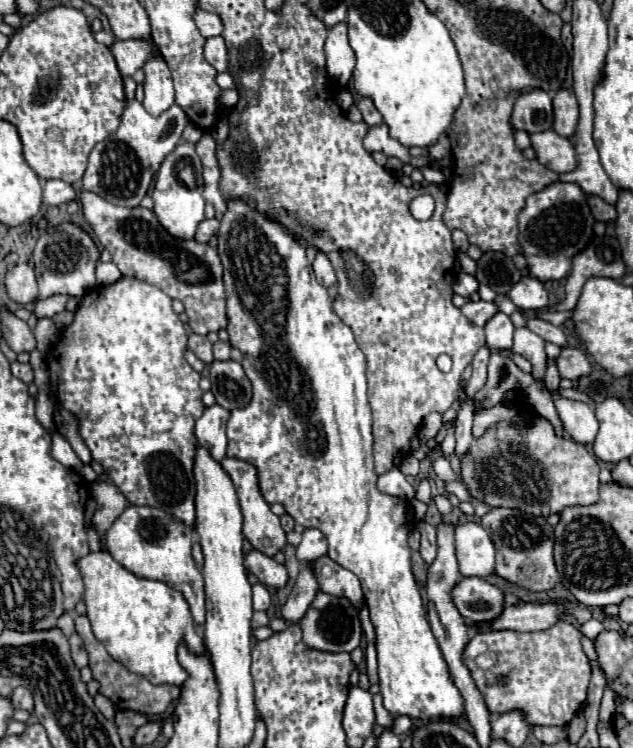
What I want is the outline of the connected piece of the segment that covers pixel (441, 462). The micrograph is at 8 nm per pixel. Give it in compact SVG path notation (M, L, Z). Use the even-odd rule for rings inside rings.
M437 456L437 458L433 460L433 470L435 470L435 474L437 474L443 482L459 480L459 474L455 474L455 472L451 470L451 464L449 464L449 460L447 460L445 456Z

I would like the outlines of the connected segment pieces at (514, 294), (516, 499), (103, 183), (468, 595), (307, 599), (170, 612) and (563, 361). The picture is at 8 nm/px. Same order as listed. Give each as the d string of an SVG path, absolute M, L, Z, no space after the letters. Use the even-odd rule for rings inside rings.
M523 276L517 284L513 284L513 288L509 290L509 298L517 308L525 310L541 310L549 302L545 286L529 276Z
M533 416L533 424L529 424L529 428L509 428L509 424L497 424L497 428L489 428L485 436L479 436L471 442L469 452L459 464L459 474L469 494L493 508L517 508L533 516L549 516L561 512L565 506L595 504L599 500L599 464L595 456L589 454L583 444L571 438L559 438L551 422L543 416Z
M129 100L121 116L121 126L91 150L81 188L87 192L97 192L97 196L117 206L139 206L153 182L157 168L161 166L161 160L165 160L165 156L179 144L187 122L187 114L177 104L155 118L143 108L141 102Z
M477 576L463 578L451 590L451 600L459 614L471 622L489 622L503 610L503 592Z
M303 566L303 570L299 572L297 582L295 582L295 586L293 586L287 602L281 608L283 618L287 622L297 624L305 616L305 612L311 606L311 602L313 602L313 598L315 598L317 592L319 592L319 584L317 584L317 580L313 576L311 566Z
M109 552L87 554L79 560L79 568L85 584L87 616L97 640L105 644L107 652L151 684L183 686L189 674L177 660L177 648L185 644L197 656L207 652L183 594L159 580L145 580L131 574Z
M563 348L561 354L555 358L555 364L561 378L569 378L569 380L577 380L579 376L591 372L587 354L581 348Z

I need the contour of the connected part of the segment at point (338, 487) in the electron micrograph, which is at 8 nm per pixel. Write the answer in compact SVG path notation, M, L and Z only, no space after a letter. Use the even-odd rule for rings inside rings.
M227 202L227 212L221 220L217 240L219 240L219 256L221 256L221 262L225 266L223 282L225 282L225 290L227 290L227 318L229 318L227 332L231 338L231 346L235 346L243 354L241 366L253 384L251 404L245 408L233 410L231 418L227 422L227 438L229 438L227 456L233 456L233 458L239 458L239 460L245 460L245 462L251 462L253 466L257 466L259 486L261 486L263 498L269 504L279 502L285 506L287 514L295 520L295 532L301 534L305 528L321 530L327 538L327 544L329 544L329 558L335 560L337 564L341 564L343 568L351 570L359 578L359 582L363 586L365 602L367 602L369 612L371 612L371 622L375 626L375 636L377 636L375 646L377 646L377 660L379 660L379 688L381 688L385 710L393 718L409 716L409 718L431 718L431 720L433 718L457 720L457 718L465 716L465 700L463 700L459 688L455 686L455 682L449 674L449 666L447 666L447 662L439 650L439 644L431 632L431 626L429 626L429 620L427 620L427 614L423 608L423 600L421 600L419 588L417 588L413 572L411 572L411 552L407 546L407 536L409 536L413 522L409 518L409 504L403 498L381 494L377 490L377 484L375 484L377 474L373 470L373 436L371 436L371 410L369 410L369 402L367 402L367 360L365 360L365 354L357 346L351 328L345 326L341 322L341 318L333 312L333 308L331 308L333 302L331 302L327 290L313 276L311 264L305 256L305 248L283 226L265 218L259 210L249 208L243 202Z

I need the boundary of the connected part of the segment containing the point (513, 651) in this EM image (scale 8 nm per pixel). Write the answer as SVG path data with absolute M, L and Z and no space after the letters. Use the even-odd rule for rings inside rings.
M559 620L553 628L541 632L513 632L513 630L493 630L477 632L463 650L463 664L469 668L477 690L481 692L491 714L505 714L511 710L525 712L525 720L531 726L567 726L569 720L581 710L587 698L587 686L591 678L591 666L581 648L581 632L567 620Z

